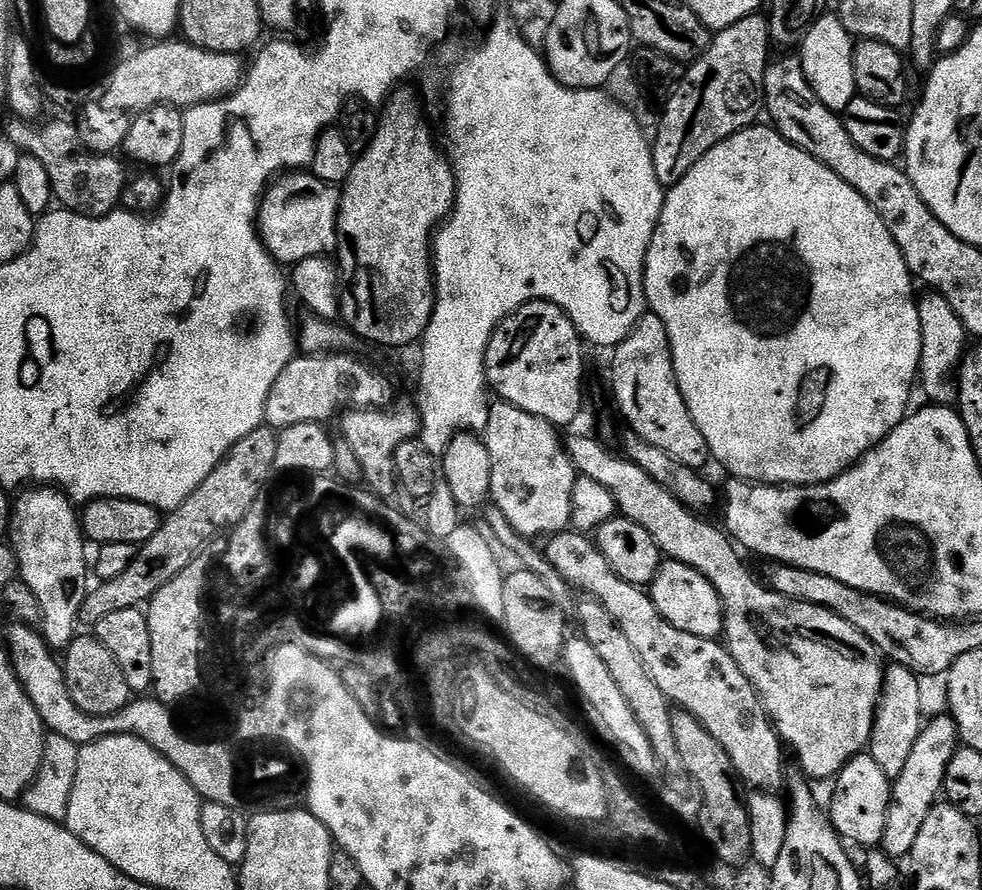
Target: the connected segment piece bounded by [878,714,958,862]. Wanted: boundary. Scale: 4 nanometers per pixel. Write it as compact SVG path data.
M951 715L929 719L918 734L918 742L914 742L914 750L902 774L898 774L898 778L892 781L890 810L886 810L886 831L878 845L879 851L886 853L891 860L903 861L910 850L914 850L914 841L922 830L922 822L926 822L926 814L930 814L944 791L946 766L950 766L950 758L954 758L957 747L958 733Z

